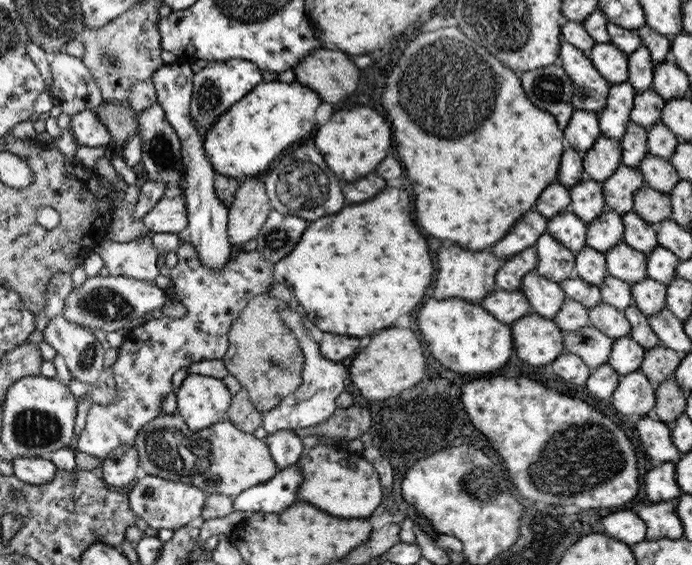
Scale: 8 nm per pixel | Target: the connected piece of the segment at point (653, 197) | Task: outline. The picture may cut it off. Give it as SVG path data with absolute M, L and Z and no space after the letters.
M643 186L631 197L633 197L632 212L646 224L656 227L663 220L670 219L669 194L656 192L647 186Z

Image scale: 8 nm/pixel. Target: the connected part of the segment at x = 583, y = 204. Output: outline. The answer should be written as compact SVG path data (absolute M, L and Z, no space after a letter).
M584 178L568 188L570 195L569 212L587 224L598 218L604 211L601 183Z

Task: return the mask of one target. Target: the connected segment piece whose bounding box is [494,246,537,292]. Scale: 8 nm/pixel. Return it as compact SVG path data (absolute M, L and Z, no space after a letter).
M534 246L525 248L519 254L503 260L499 270L494 275L495 286L509 292L519 291L523 276L534 272L536 262L537 257Z

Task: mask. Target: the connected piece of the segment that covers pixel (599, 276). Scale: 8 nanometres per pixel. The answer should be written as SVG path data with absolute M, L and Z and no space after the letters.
M585 245L579 252L574 253L574 259L573 275L598 288L603 278L608 275L603 253Z

